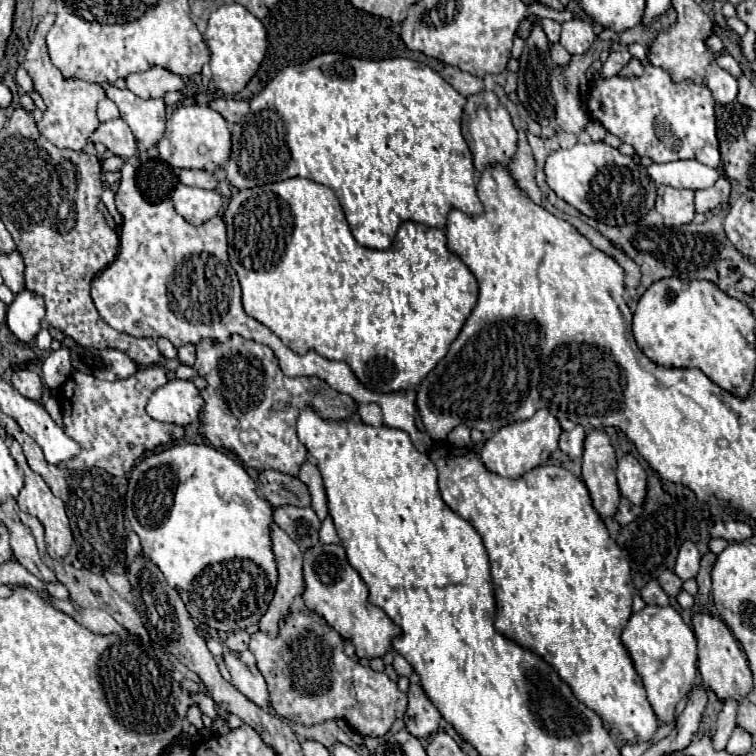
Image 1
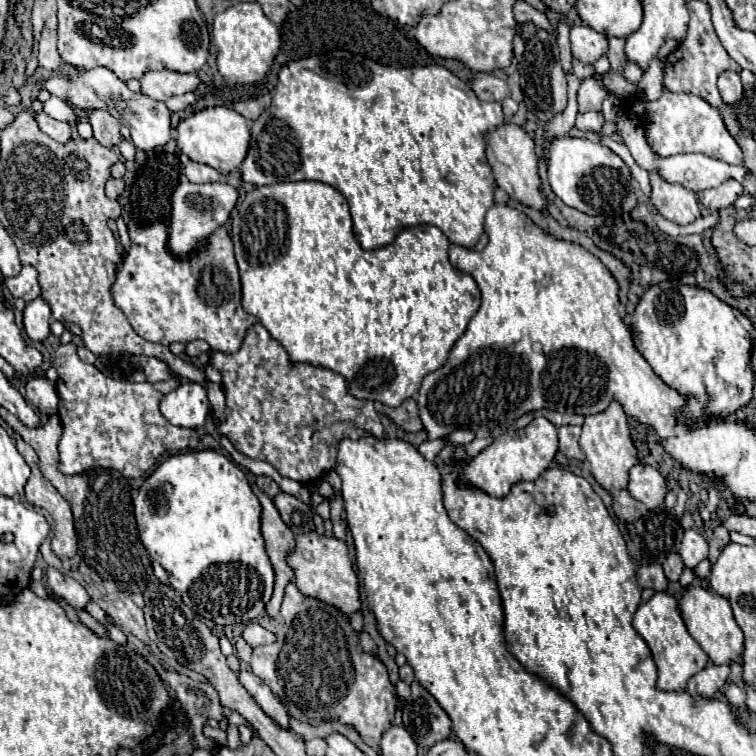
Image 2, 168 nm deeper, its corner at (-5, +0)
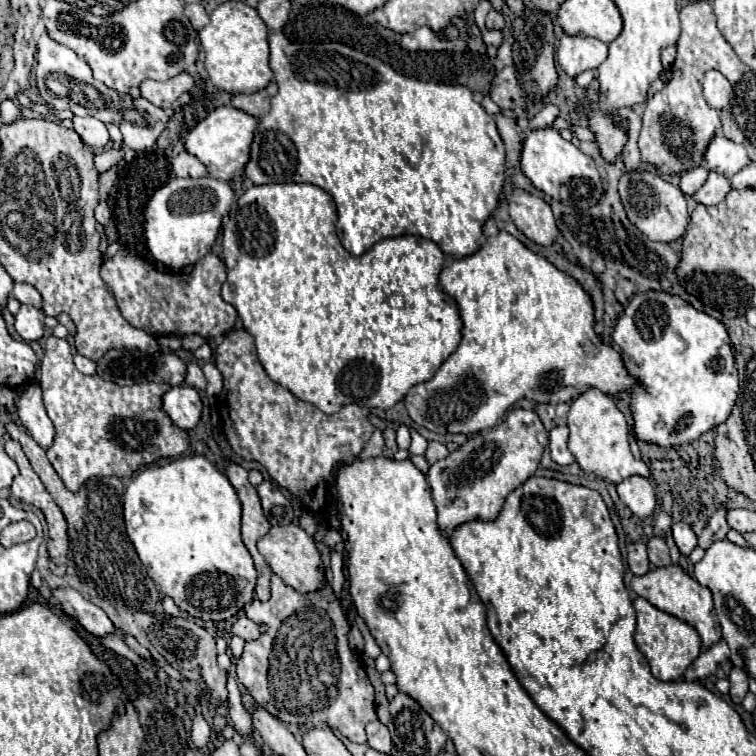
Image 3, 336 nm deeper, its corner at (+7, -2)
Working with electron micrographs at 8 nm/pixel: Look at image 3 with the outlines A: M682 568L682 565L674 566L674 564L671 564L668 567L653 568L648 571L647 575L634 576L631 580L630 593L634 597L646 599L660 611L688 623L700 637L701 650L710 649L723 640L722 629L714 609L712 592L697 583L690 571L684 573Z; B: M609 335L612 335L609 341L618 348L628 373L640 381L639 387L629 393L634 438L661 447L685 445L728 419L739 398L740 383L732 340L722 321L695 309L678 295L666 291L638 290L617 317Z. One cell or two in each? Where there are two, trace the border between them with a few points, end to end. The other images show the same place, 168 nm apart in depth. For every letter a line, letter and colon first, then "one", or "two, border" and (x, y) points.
A: one
B: one

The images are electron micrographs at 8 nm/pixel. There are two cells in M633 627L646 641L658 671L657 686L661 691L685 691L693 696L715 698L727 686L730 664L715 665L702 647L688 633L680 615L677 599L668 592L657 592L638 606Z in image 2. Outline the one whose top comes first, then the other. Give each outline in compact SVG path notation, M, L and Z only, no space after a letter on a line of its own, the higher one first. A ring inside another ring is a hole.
M657 592L650 600L638 606L633 627L646 641L658 671L657 686L661 691L685 691L688 680L709 663L702 647L688 633L680 615L677 599L668 592Z
M709 662L706 667L688 680L686 692L693 696L715 698L722 693L727 686L727 679L730 675L730 664L715 665Z

